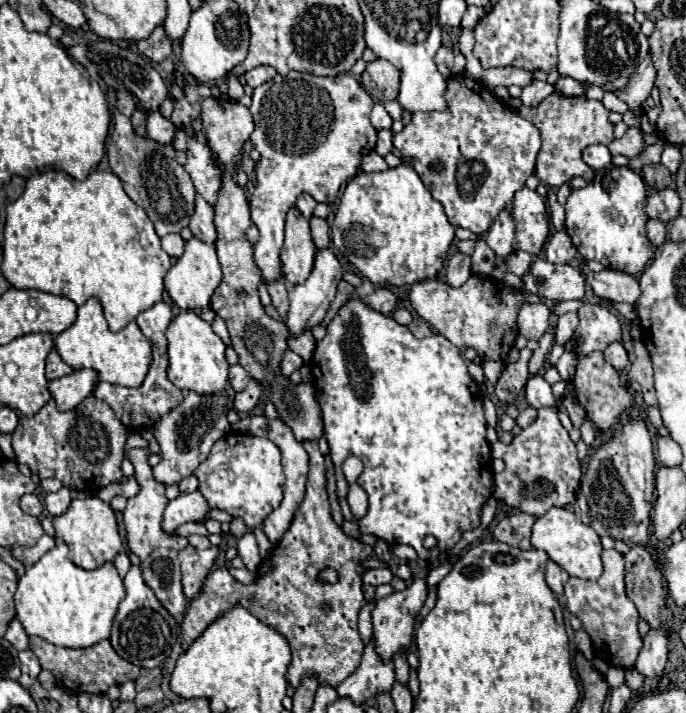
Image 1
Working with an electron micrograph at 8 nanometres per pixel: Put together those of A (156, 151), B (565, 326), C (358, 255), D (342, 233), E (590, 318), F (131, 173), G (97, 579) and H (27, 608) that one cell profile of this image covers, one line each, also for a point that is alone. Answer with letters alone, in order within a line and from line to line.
A F
B
C D
E
G H

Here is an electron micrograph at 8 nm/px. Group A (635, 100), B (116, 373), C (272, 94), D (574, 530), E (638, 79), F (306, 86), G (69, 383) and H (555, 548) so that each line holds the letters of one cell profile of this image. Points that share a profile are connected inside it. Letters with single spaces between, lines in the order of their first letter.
A E
B
C F
D H
G

